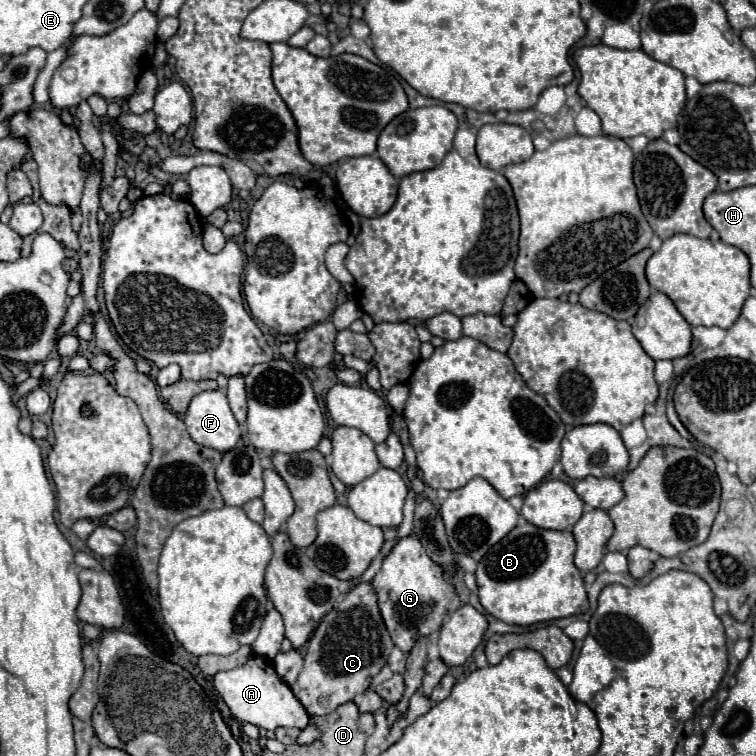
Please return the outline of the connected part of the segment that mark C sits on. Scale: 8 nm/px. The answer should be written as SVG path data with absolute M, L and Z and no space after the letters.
M360 582L344 600L328 612L306 646L304 668L292 686L294 696L302 702L310 716L334 712L340 704L354 700L356 694L368 690L372 678L386 664L394 642L384 626L378 610L378 598L372 582Z

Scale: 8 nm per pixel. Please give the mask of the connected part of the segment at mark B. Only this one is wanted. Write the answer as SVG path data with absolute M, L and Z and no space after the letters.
M528 522L516 526L478 562L476 584L488 614L518 626L558 620L588 610L586 586L574 564L576 542L568 530L542 530Z

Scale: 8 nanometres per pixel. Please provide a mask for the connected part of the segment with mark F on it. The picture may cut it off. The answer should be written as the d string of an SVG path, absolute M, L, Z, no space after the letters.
M220 390L198 394L184 414L184 424L196 444L214 448L222 454L232 450L242 436L240 424L228 406L226 394Z

